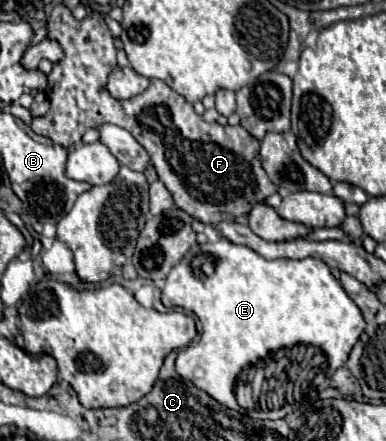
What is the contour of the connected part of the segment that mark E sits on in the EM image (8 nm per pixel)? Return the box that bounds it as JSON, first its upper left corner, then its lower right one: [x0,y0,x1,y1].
[162,239,364,420]

